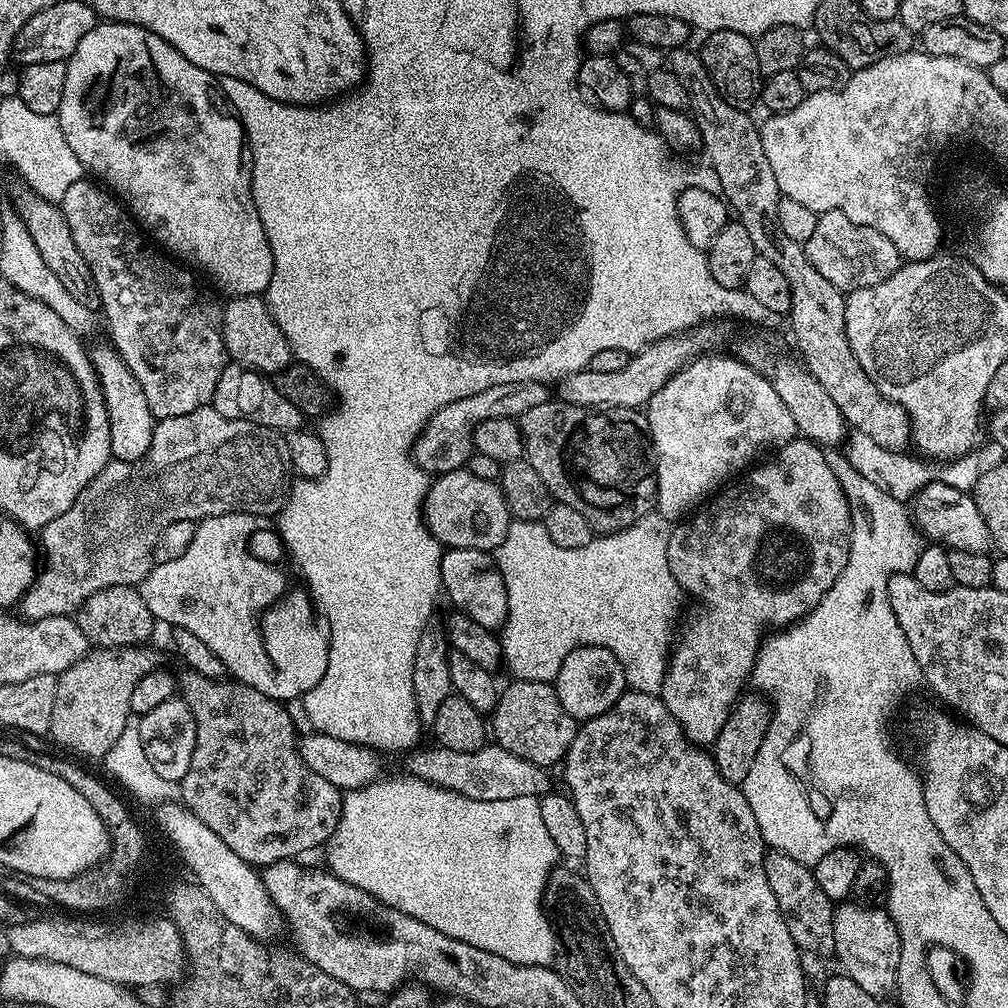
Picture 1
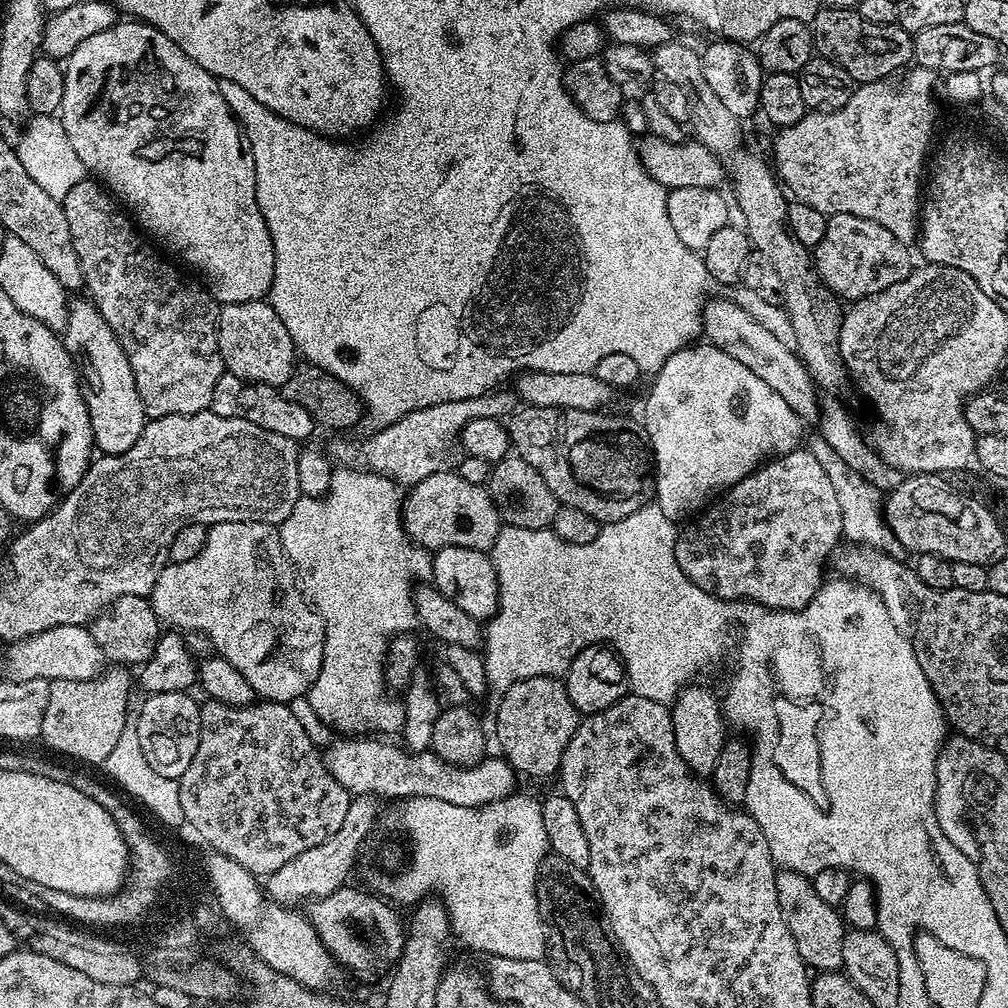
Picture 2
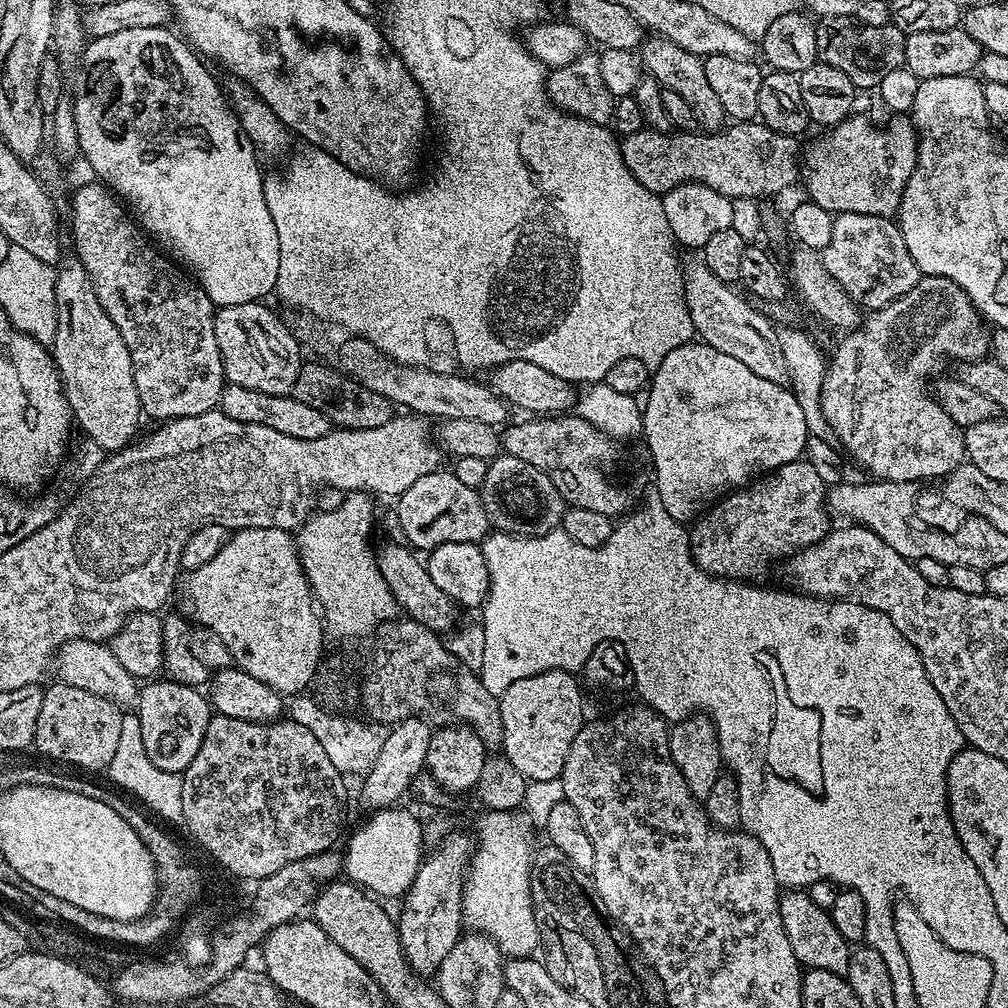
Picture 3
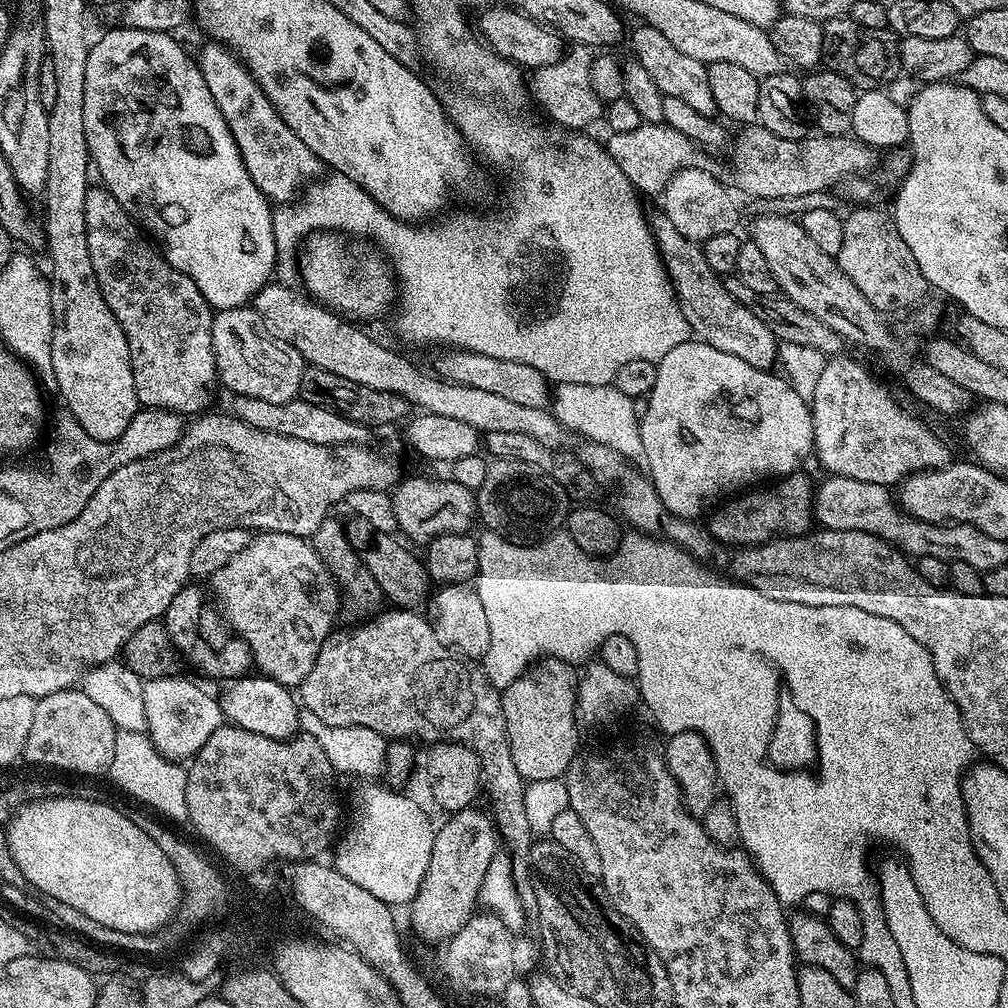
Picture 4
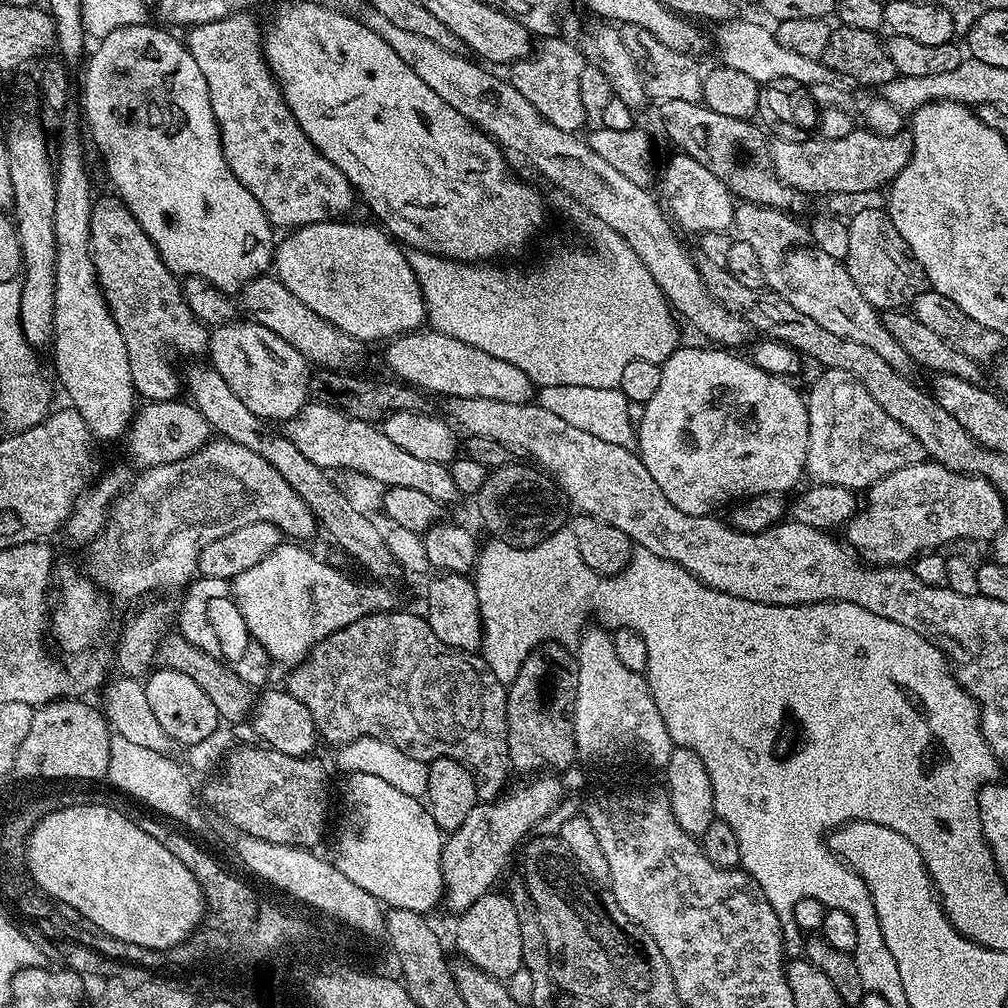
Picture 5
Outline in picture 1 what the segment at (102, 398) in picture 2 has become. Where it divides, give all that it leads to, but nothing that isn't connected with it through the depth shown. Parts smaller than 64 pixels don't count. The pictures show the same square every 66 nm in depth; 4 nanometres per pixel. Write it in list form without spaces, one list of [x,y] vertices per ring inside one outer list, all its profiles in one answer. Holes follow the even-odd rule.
[[[111,343],[91,345],[90,355],[110,422],[110,450],[113,457],[118,460],[141,460],[150,450],[152,441],[154,417],[150,402],[146,402],[146,394],[142,386],[138,386],[138,378],[130,374],[130,366],[126,366]]]

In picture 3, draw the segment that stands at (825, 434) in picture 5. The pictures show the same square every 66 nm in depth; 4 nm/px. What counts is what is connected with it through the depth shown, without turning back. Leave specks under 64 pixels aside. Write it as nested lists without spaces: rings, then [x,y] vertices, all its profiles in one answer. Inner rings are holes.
[[[921,275],[920,280],[914,286],[914,290],[902,294],[902,298],[898,298],[886,306],[869,311],[865,316],[868,317],[866,317],[865,320],[863,317],[862,323],[851,329],[851,331],[845,335],[848,337],[837,346],[836,357],[831,357],[828,365],[828,373],[822,382],[822,414],[826,414],[826,422],[832,428],[832,436],[835,437],[835,439],[840,439],[841,442],[844,443],[845,449],[843,448],[843,451],[847,453],[849,457],[852,455],[853,458],[851,457],[851,459],[855,461],[865,473],[873,472],[871,475],[877,480],[910,482],[914,484],[917,482],[925,482],[924,480],[932,480],[935,476],[940,476],[939,478],[948,477],[959,464],[965,463],[964,433],[950,418],[950,414],[946,414],[946,410],[942,410],[942,406],[936,404],[930,391],[930,381],[937,374],[940,374],[935,374],[935,372],[942,371],[944,363],[946,363],[947,360],[952,360],[951,362],[982,360],[989,355],[990,336],[987,331],[984,333],[984,328],[986,329],[985,321],[982,319],[980,313],[976,311],[976,307],[972,304],[972,299],[962,290],[962,286],[950,282],[950,278],[925,275]]]

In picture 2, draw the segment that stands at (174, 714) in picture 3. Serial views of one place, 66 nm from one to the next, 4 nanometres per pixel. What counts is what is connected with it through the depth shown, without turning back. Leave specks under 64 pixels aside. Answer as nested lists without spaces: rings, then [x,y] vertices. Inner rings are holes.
[[[188,692],[145,695],[143,699],[144,705],[137,711],[138,741],[143,757],[155,773],[179,781],[186,774],[186,766],[194,762],[194,750],[198,750],[200,704]]]

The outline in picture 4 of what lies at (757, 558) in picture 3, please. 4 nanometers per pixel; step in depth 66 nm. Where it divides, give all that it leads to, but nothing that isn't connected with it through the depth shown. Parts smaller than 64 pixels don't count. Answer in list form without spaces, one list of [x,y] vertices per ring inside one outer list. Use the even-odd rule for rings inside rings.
[[[793,474],[777,479],[764,486],[769,486],[769,488],[748,490],[721,503],[711,513],[712,521],[707,521],[706,524],[708,531],[712,534],[712,539],[721,545],[751,546],[764,544],[768,540],[775,540],[781,536],[803,536],[814,524],[812,514],[814,484],[813,481],[810,482],[800,475]]]

